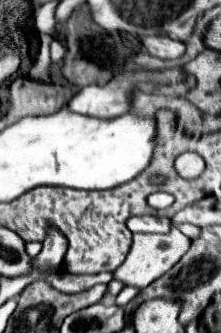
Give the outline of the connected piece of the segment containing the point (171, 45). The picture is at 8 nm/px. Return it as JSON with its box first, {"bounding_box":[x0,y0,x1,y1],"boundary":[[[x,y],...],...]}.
{"bounding_box":[141,36,187,60],"boundary":[[[147,36],[141,42],[143,42],[145,50],[151,56],[157,56],[161,60],[177,60],[177,58],[183,58],[185,56],[185,50],[187,50],[187,46],[183,42],[171,40],[167,36]]]}

